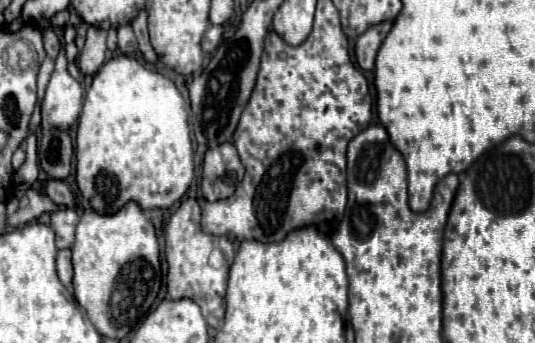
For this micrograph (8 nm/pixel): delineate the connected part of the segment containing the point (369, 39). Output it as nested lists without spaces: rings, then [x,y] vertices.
[[[383,21],[377,23],[375,27],[369,27],[355,43],[355,55],[357,55],[357,63],[361,69],[371,71],[375,67],[375,55],[383,43],[383,39],[387,37],[387,33],[391,31],[393,21]]]

